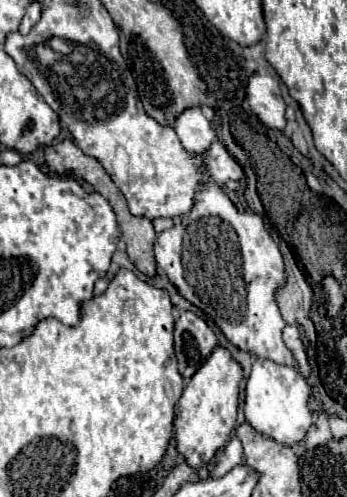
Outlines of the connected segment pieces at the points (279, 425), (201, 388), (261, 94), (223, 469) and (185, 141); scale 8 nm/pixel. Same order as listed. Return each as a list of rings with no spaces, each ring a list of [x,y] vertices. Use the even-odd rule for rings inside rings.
[[[257,358],[253,362],[253,370],[245,388],[245,418],[247,422],[267,438],[273,438],[285,446],[293,446],[301,442],[307,430],[317,422],[315,414],[309,412],[307,398],[311,396],[311,388],[305,378],[301,378],[295,368],[281,366],[273,360]]]
[[[217,346],[197,374],[193,374],[193,378],[187,382],[183,396],[175,404],[175,436],[177,450],[187,458],[189,466],[199,468],[201,464],[209,464],[215,452],[227,444],[237,420],[241,378],[243,366],[227,348]]]
[[[251,72],[247,86],[247,102],[265,126],[277,130],[285,128],[285,102],[273,76]]]
[[[233,438],[233,440],[225,446],[223,456],[215,462],[215,466],[209,468],[209,476],[211,476],[211,478],[221,478],[223,474],[227,474],[233,466],[237,466],[237,464],[241,462],[241,460],[237,460],[237,458],[241,458],[241,444],[239,444],[237,438]]]
[[[197,106],[185,110],[183,114],[177,116],[175,132],[177,132],[181,144],[185,146],[185,150],[197,152],[197,154],[205,152],[209,148],[209,144],[217,140],[213,124],[203,116],[201,108],[197,108]]]

